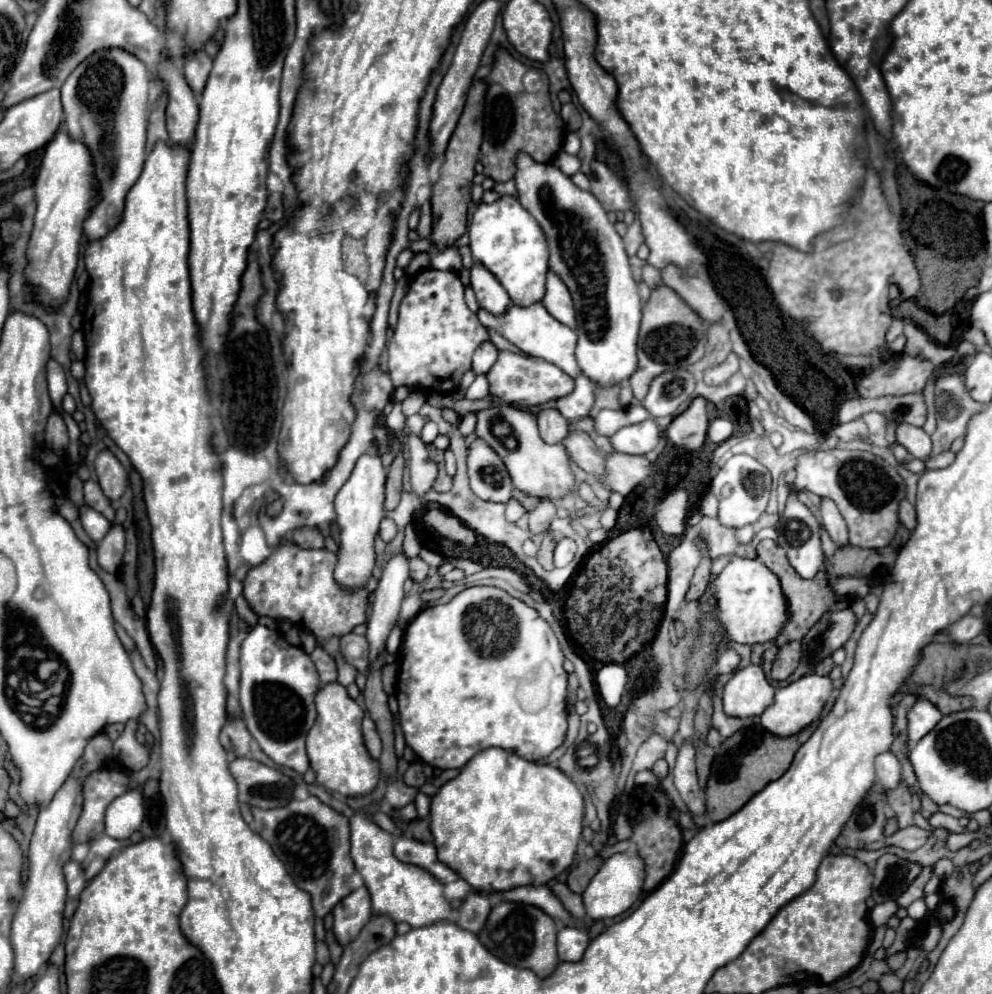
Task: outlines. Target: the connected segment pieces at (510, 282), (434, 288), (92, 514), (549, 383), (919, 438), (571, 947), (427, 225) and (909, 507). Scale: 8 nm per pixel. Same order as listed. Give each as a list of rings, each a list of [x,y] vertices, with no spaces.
[[[502,195],[498,201],[486,205],[480,203],[472,223],[470,223],[470,249],[474,255],[474,261],[482,263],[486,269],[490,269],[496,279],[502,283],[502,287],[508,291],[510,299],[518,305],[530,305],[542,299],[544,295],[544,281],[546,281],[546,273],[548,273],[548,247],[546,247],[546,237],[542,235],[542,229],[538,227],[536,219],[520,205],[520,201],[516,197],[510,195]]]
[[[424,269],[414,277],[408,293],[404,295],[404,299],[400,303],[398,325],[388,343],[390,379],[392,379],[394,387],[406,385],[410,389],[434,389],[440,393],[452,393],[458,389],[462,375],[466,371],[470,371],[470,361],[472,361],[474,351],[486,341],[490,341],[488,329],[478,321],[476,313],[472,313],[468,309],[468,305],[464,303],[464,287],[462,287],[458,275],[454,271]]]
[[[86,503],[80,507],[80,523],[82,523],[86,535],[88,535],[94,543],[100,543],[100,541],[104,539],[104,535],[110,531],[110,521],[108,521],[102,513],[94,511],[94,509],[92,509],[90,505],[86,505]]]
[[[510,351],[498,353],[496,365],[488,373],[488,383],[490,383],[492,395],[496,395],[506,405],[514,405],[520,409],[534,409],[548,401],[566,397],[574,391],[574,379],[570,379],[560,367],[546,363],[544,359],[538,359],[532,355],[510,353]]]
[[[898,423],[896,441],[900,445],[904,445],[910,451],[910,455],[914,455],[922,461],[926,461],[930,457],[932,441],[930,441],[930,435],[922,427],[914,427],[914,425],[908,425],[908,423]]]
[[[564,927],[558,933],[558,959],[560,961],[578,961],[582,959],[590,939],[586,931],[578,927]]]
[[[426,201],[426,203],[420,207],[418,233],[420,233],[420,237],[428,237],[428,235],[432,233],[432,207],[430,207],[430,201]]]
[[[902,501],[902,507],[900,507],[900,523],[908,529],[908,531],[914,531],[916,529],[916,509],[910,501]]]

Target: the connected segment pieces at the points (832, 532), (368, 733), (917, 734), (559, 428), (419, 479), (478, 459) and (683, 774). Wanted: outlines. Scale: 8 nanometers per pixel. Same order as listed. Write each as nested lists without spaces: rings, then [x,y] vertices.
[[[822,499],[820,515],[822,515],[822,527],[828,531],[830,539],[838,547],[846,547],[848,545],[848,527],[846,527],[846,521],[842,519],[838,507],[834,503],[830,503],[828,499]]]
[[[370,717],[364,719],[362,731],[364,731],[364,743],[366,743],[366,749],[370,751],[370,755],[372,755],[374,759],[378,759],[378,757],[380,757],[380,751],[382,751],[382,743],[380,743],[376,725],[374,725],[374,721],[372,721]]]
[[[918,699],[908,711],[906,719],[908,719],[908,741],[914,745],[942,719],[942,713],[930,701]]]
[[[546,409],[538,413],[538,429],[540,429],[540,437],[544,443],[562,443],[564,437],[570,431],[568,421],[560,415],[558,409]]]
[[[410,435],[410,455],[410,481],[414,493],[422,497],[432,489],[438,477],[438,465],[430,459],[426,445],[416,435]]]
[[[476,439],[468,447],[468,477],[472,491],[484,501],[508,503],[512,499],[512,479],[500,455],[484,441]]]
[[[686,739],[678,749],[676,767],[674,767],[674,785],[694,815],[704,813],[704,791],[698,785],[696,775],[696,745],[692,739]]]

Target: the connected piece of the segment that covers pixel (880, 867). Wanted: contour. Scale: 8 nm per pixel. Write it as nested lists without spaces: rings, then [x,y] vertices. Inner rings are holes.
[[[882,855],[874,867],[872,899],[874,903],[898,899],[920,873],[918,863],[902,861],[896,855]]]

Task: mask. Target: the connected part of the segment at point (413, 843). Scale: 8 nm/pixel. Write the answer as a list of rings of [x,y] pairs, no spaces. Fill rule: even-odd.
[[[402,835],[394,845],[394,855],[402,863],[412,863],[412,865],[418,865],[418,867],[430,871],[436,879],[442,879],[444,885],[458,879],[458,875],[454,871],[450,871],[444,863],[438,861],[434,843],[422,843],[414,837]]]

